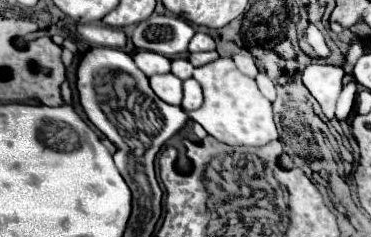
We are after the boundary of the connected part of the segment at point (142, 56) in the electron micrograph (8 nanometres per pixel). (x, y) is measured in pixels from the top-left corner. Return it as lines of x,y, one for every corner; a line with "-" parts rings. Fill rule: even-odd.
136,51
134,53
134,63
138,65
138,69
146,77
170,71
170,59
160,55
160,53
152,53
152,51

